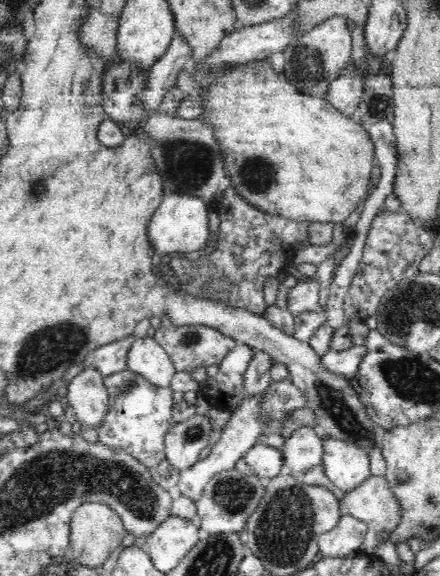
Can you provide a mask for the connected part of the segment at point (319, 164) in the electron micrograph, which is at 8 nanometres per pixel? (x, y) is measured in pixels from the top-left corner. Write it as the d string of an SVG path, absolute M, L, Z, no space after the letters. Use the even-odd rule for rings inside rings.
M267 58L262 60L257 60L257 62L249 62L249 64L243 64L243 66L235 66L235 68L227 68L225 72L219 72L217 76L206 76L199 79L199 83L202 84L204 88L204 94L202 96L204 104L205 104L205 116L201 119L205 119L207 121L211 121L213 123L213 127L215 127L215 133L219 136L219 143L221 143L221 149L223 149L223 157L227 160L225 162L225 169L227 169L227 179L229 186L235 187L247 199L247 201L251 203L255 203L255 206L259 207L259 209L263 209L263 211L267 211L271 214L276 215L283 215L287 218L301 221L301 222L333 222L334 224L341 224L344 220L347 220L353 212L355 212L355 208L363 207L364 202L366 201L365 198L369 196L367 192L371 192L373 190L373 168L377 167L375 162L375 145L373 144L373 139L371 139L371 133L365 125L358 119L358 117L354 117L352 115L343 114L343 111L339 111L339 109L335 108L329 101L326 100L325 97L317 97L317 96L310 96L300 93L293 84L290 84L283 75L283 72L277 71L271 64L271 61Z

